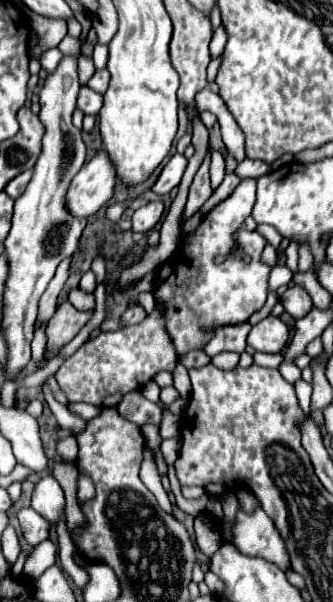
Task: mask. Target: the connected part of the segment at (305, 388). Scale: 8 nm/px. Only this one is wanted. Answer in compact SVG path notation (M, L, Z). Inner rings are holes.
M298 380L296 384L296 394L298 394L298 400L300 400L300 408L310 414L310 396L312 396L312 386L304 380Z

